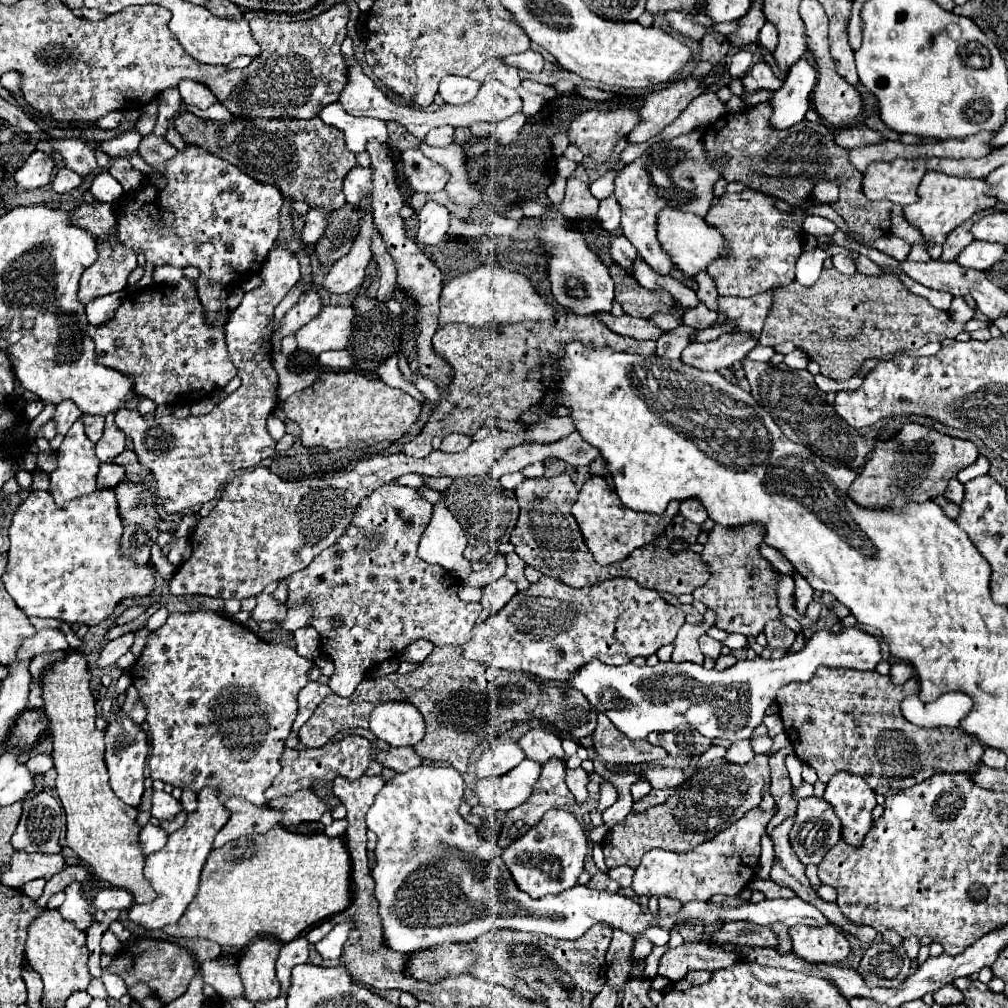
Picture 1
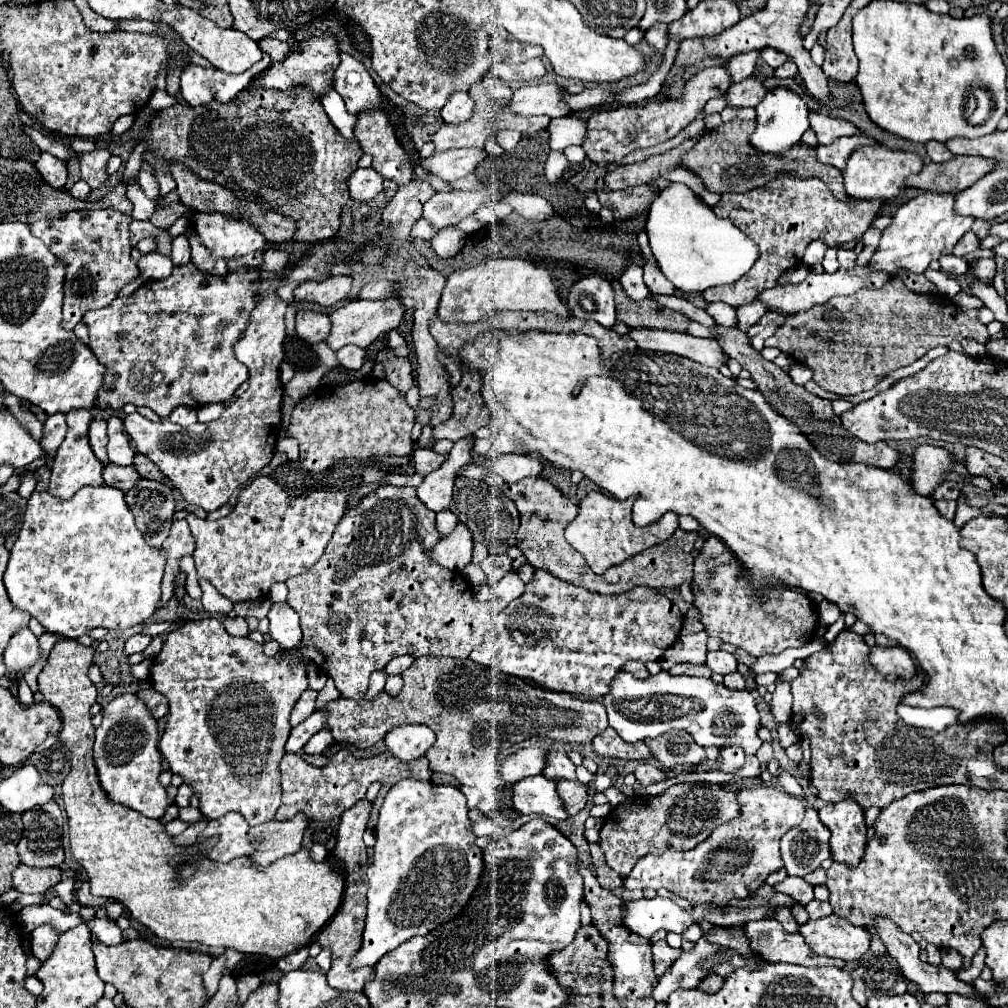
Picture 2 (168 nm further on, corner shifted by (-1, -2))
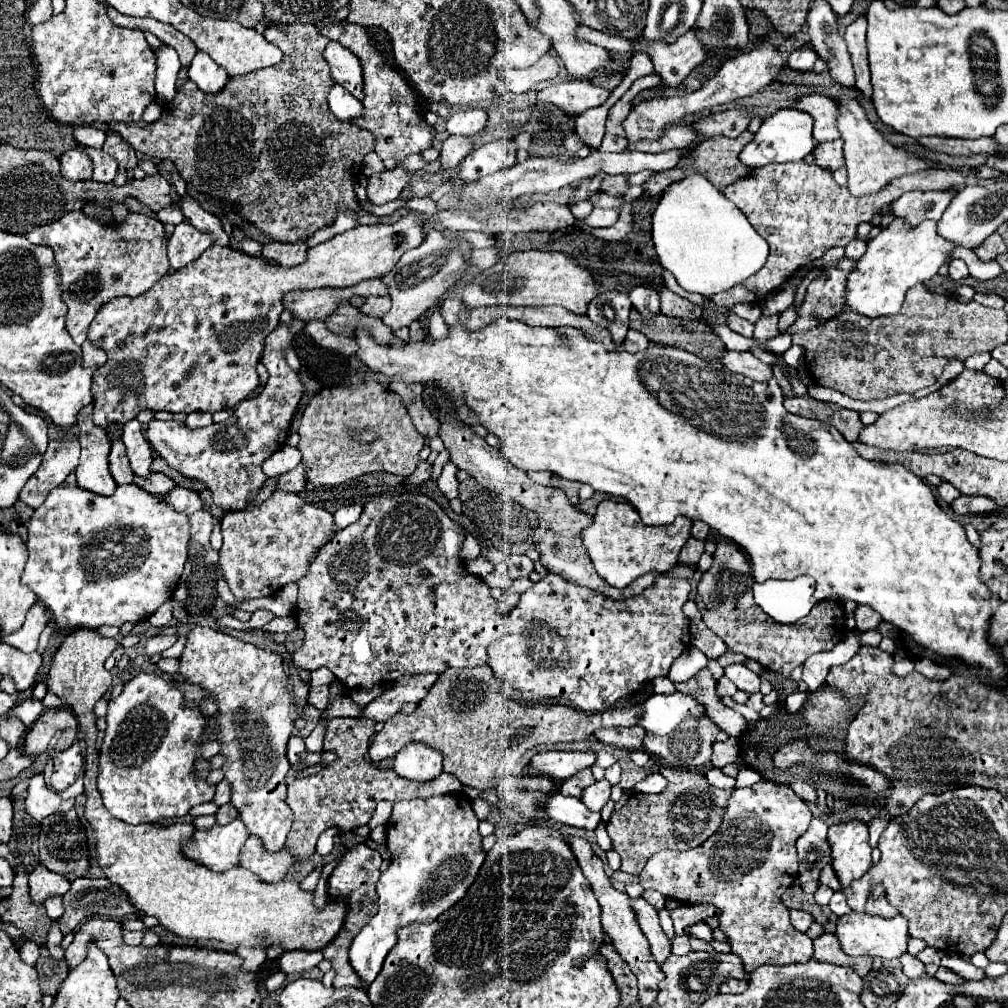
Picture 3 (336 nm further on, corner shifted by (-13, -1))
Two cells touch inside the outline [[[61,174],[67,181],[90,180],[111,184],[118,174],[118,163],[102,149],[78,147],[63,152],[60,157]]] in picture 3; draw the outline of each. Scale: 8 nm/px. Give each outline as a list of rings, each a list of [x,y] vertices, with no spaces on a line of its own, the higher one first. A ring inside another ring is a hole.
[[[82,147],[92,160],[94,166],[92,180],[102,184],[111,184],[118,174],[118,163],[113,156],[102,149]]]
[[[80,147],[63,152],[60,157],[61,174],[67,181],[92,179],[94,166],[88,154]]]

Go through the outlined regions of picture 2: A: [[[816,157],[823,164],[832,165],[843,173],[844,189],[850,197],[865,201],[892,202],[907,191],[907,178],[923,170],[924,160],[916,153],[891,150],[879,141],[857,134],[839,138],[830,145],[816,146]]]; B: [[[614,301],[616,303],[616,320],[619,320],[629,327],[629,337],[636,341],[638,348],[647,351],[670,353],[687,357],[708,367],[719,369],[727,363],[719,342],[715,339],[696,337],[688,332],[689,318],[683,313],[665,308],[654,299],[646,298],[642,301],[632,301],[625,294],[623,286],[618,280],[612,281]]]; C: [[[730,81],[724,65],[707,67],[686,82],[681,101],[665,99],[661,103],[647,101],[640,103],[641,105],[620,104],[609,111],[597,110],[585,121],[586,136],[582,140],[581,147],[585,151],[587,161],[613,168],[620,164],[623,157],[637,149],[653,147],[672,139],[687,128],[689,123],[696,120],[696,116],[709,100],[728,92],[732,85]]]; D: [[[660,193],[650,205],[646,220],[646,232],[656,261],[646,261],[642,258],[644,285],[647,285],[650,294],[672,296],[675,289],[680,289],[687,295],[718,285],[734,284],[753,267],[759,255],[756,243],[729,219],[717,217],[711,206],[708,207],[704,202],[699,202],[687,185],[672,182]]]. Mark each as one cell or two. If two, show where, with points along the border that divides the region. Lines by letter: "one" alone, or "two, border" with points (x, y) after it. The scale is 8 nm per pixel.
A: two, border (879, 144), (860, 145), (847, 158), (846, 166), (842, 172)
B: two, border (629, 328), (661, 328), (687, 332)
C: one
D: two, border (656, 260), (662, 274), (676, 288)

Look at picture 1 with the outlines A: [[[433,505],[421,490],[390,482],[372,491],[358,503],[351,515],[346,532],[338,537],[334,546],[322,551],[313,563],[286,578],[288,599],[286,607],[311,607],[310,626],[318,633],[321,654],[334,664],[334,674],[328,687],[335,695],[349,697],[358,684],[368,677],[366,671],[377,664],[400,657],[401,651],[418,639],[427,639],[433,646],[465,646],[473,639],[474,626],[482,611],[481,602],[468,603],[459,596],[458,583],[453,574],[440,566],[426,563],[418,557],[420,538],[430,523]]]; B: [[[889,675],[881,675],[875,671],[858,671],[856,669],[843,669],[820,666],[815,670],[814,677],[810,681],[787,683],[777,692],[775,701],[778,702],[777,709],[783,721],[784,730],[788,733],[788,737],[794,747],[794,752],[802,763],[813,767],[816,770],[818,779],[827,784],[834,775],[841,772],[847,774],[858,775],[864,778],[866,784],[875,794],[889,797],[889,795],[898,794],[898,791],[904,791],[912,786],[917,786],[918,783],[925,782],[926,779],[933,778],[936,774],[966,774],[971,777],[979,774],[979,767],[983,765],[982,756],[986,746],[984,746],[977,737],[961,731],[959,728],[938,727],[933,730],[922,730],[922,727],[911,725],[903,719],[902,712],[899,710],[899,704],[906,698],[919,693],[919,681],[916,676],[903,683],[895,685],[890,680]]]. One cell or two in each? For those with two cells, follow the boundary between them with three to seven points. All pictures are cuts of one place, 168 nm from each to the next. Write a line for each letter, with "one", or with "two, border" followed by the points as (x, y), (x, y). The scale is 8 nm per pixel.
A: one
B: one

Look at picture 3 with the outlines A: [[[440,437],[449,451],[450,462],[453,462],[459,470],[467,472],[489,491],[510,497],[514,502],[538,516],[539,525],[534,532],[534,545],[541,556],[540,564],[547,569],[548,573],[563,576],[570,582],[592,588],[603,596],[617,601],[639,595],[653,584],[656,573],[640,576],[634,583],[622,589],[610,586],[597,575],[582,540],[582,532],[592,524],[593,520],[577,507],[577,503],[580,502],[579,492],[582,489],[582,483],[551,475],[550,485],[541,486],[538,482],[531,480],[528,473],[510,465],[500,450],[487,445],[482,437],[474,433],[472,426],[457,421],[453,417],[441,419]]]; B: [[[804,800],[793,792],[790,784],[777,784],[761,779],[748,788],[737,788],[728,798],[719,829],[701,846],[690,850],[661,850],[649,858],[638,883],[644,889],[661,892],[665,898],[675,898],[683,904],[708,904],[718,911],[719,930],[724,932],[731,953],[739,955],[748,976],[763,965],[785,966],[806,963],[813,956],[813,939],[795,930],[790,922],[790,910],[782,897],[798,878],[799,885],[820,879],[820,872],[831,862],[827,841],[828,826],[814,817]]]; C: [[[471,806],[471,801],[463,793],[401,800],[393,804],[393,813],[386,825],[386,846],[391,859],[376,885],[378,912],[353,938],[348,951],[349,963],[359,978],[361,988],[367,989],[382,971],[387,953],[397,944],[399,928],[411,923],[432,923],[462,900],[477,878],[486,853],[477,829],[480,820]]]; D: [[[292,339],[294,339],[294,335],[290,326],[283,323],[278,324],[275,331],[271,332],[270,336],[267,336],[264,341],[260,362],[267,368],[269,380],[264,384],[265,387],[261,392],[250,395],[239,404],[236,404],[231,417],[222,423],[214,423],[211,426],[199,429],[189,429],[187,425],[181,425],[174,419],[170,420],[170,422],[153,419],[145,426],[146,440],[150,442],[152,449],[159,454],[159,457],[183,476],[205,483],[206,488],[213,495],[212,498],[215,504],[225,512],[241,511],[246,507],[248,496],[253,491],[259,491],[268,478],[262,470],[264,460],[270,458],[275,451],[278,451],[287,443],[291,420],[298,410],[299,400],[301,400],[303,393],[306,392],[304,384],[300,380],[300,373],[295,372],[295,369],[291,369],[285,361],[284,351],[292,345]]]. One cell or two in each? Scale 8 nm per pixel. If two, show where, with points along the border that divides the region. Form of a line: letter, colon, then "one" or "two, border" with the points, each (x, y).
A: two, border (550, 486), (560, 489), (576, 505)
B: two, border (813, 816), (795, 843), (798, 877)
C: one
D: one

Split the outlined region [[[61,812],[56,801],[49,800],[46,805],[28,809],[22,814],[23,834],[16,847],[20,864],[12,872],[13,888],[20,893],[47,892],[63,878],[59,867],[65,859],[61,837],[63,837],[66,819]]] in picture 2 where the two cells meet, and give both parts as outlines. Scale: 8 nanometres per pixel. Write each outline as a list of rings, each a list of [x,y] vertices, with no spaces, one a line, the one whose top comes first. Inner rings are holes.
[[[49,800],[46,805],[41,805],[33,809],[28,809],[22,814],[23,834],[17,843],[17,854],[20,863],[30,867],[60,867],[64,863],[64,846],[61,845],[65,815],[61,813],[59,805],[54,800]]]
[[[20,863],[12,872],[13,888],[20,893],[43,893],[63,878],[59,867],[30,867]]]

